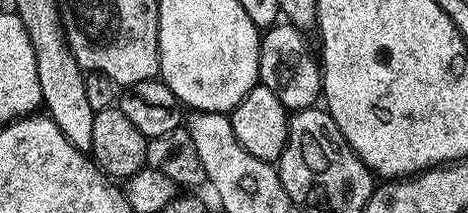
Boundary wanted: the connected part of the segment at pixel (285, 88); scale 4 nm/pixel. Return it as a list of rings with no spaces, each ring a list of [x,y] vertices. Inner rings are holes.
[[[277,22],[267,29],[260,38],[260,78],[274,94],[278,94],[278,102],[289,110],[311,108],[322,96],[321,65],[308,54],[304,46],[305,35],[292,24]]]

